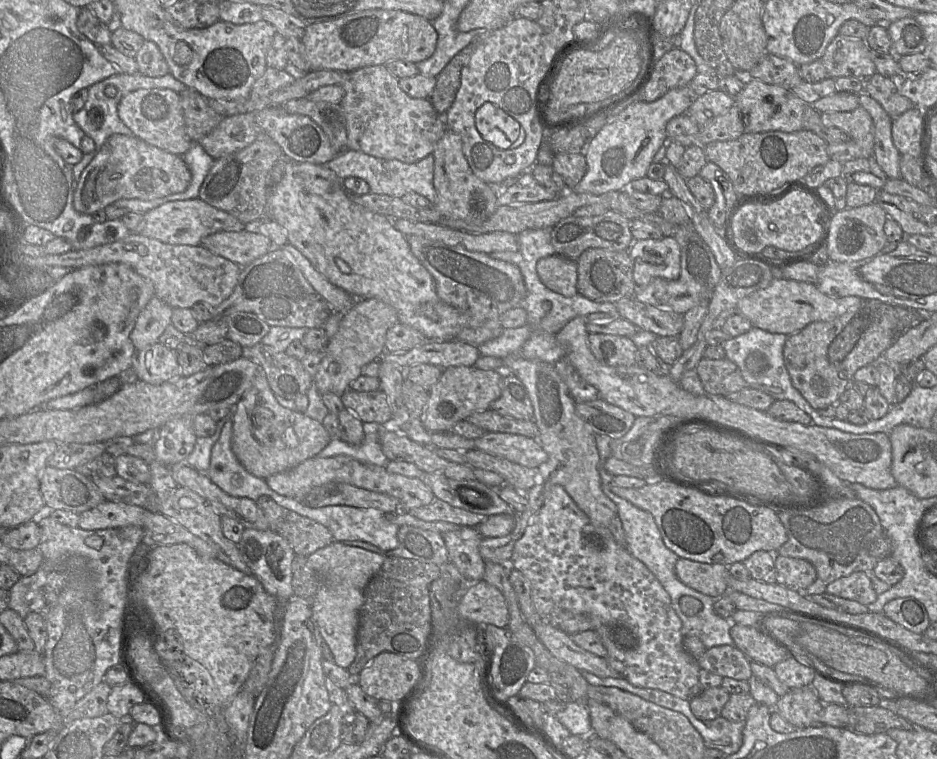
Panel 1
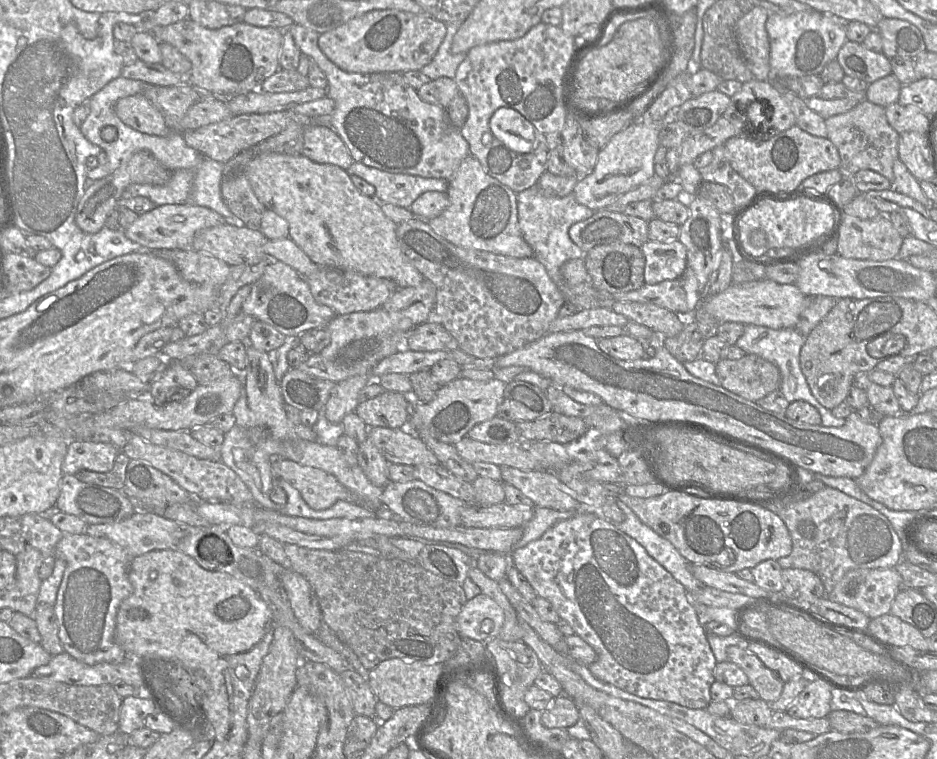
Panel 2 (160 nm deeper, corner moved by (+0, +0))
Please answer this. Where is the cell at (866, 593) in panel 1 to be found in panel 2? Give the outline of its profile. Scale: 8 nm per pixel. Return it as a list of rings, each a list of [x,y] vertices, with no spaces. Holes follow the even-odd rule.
[[[895,568],[856,569],[847,572],[826,597],[874,619],[890,613],[901,589],[902,578]]]

